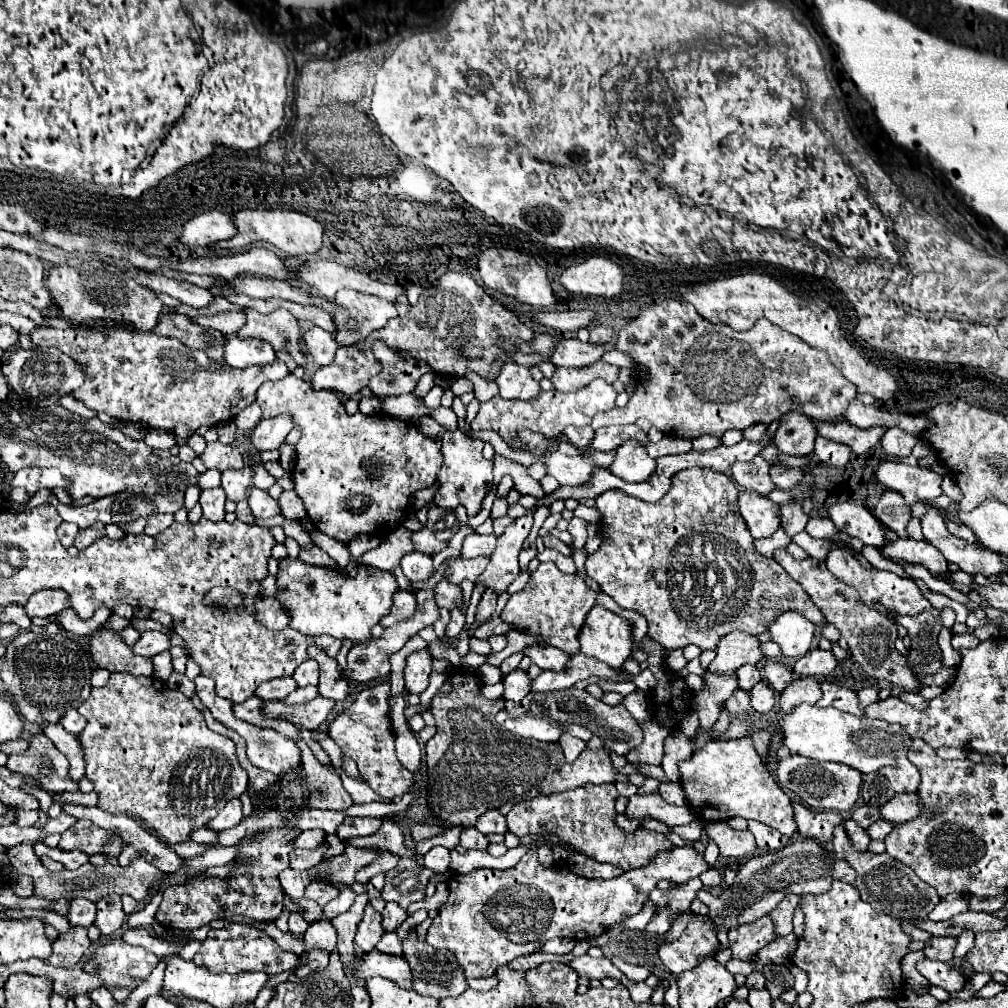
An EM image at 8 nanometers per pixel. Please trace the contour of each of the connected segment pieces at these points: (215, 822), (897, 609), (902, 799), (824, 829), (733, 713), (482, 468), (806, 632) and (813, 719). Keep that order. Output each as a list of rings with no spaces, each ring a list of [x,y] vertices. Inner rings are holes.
[[[235,798],[235,800],[231,800],[231,802],[227,802],[227,806],[225,806],[213,820],[209,820],[209,824],[205,824],[205,828],[219,832],[219,830],[237,826],[237,824],[241,822],[241,818],[243,818],[243,812],[241,812],[241,800]]]
[[[833,550],[829,552],[827,560],[825,560],[829,572],[843,580],[845,584],[857,588],[861,600],[867,604],[867,606],[873,606],[875,602],[881,602],[889,612],[891,616],[915,616],[927,608],[931,608],[929,600],[921,594],[919,586],[913,582],[913,580],[903,580],[891,572],[885,572],[885,570],[879,570],[875,566],[871,568],[865,568],[857,558],[855,558],[855,552],[853,550]]]
[[[899,794],[889,804],[881,806],[879,812],[881,812],[883,820],[889,820],[893,824],[903,824],[903,822],[909,822],[909,820],[921,816],[923,806],[921,806],[921,798],[917,794]]]
[[[793,804],[793,810],[799,834],[821,844],[833,838],[835,826],[843,824],[843,818],[837,812],[815,812],[805,808],[803,804]]]
[[[737,688],[733,696],[725,702],[725,710],[729,712],[729,728],[721,736],[715,730],[709,730],[711,740],[735,740],[741,736],[747,736],[749,726],[753,724],[753,708],[751,708],[751,696],[749,692]]]
[[[461,430],[455,432],[447,432],[441,438],[441,452],[443,452],[443,466],[439,470],[437,476],[437,490],[435,490],[435,498],[433,502],[441,508],[453,510],[457,506],[465,506],[469,516],[475,516],[481,510],[481,504],[485,500],[485,496],[491,492],[493,488],[493,460],[485,460],[482,450],[485,445],[483,440],[475,440],[475,438],[467,438],[461,434]]]
[[[783,612],[771,624],[769,632],[785,656],[801,658],[809,652],[811,640],[815,636],[815,626],[809,626],[809,620],[799,620],[797,612]]]
[[[801,704],[793,708],[791,714],[781,712],[779,720],[785,736],[785,746],[793,754],[809,756],[817,762],[845,764],[863,774],[875,772],[883,766],[897,764],[899,756],[907,756],[911,744],[911,736],[899,724],[871,720],[871,718],[857,718],[837,708],[817,708]]]

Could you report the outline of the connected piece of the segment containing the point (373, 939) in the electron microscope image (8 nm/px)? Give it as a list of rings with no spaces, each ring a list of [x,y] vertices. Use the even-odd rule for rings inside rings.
[[[369,904],[365,906],[365,916],[363,922],[359,924],[357,936],[355,936],[355,944],[363,950],[363,952],[371,952],[377,944],[377,940],[383,936],[383,926],[381,926],[381,916],[377,910],[373,910]]]

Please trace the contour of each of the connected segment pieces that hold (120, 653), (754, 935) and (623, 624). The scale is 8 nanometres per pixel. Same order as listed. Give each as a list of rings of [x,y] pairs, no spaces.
[[[99,624],[97,630],[87,640],[87,652],[95,660],[97,668],[107,668],[109,672],[127,672],[133,676],[153,676],[151,658],[133,654],[133,648],[127,646],[119,632],[109,630],[105,624]]]
[[[763,916],[761,920],[741,924],[729,930],[733,958],[739,958],[739,960],[751,960],[751,956],[763,946],[767,946],[773,938],[775,938],[773,922],[769,916]]]
[[[595,604],[581,626],[579,652],[621,670],[621,664],[631,656],[631,650],[631,622]]]

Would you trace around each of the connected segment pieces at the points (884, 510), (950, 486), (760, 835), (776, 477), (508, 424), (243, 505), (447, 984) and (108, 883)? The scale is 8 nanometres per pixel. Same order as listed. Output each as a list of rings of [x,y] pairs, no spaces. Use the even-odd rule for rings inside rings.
[[[887,490],[887,494],[881,496],[873,514],[879,518],[879,522],[883,522],[889,530],[893,530],[899,538],[909,538],[907,524],[911,520],[911,506],[905,504],[899,492]]]
[[[945,476],[945,482],[943,482],[943,490],[945,490],[945,494],[957,504],[959,500],[961,500],[961,490],[957,488],[957,484],[949,478],[949,476]]]
[[[749,820],[749,832],[755,836],[761,852],[777,852],[789,844],[787,836],[781,836],[777,830],[773,830],[757,820]]]
[[[771,466],[771,478],[777,488],[793,490],[801,484],[803,472],[799,468],[785,468],[785,466]]]
[[[593,380],[589,386],[581,388],[579,392],[573,394],[563,394],[557,390],[551,392],[541,392],[533,402],[523,402],[523,400],[505,400],[501,396],[493,396],[487,402],[481,402],[479,412],[475,420],[471,422],[471,430],[493,430],[497,432],[513,450],[525,450],[527,444],[519,440],[519,432],[529,430],[537,432],[545,438],[555,438],[559,436],[567,426],[587,426],[591,424],[591,418],[597,412],[611,410],[615,406],[617,392],[611,384],[605,380]]]
[[[246,500],[237,503],[237,508],[235,513],[238,520],[246,522],[246,524],[251,524],[251,525],[254,524],[254,516]]]
[[[409,930],[403,948],[405,960],[413,972],[413,988],[423,996],[441,1000],[445,996],[461,996],[461,992],[469,988],[461,966],[453,960],[453,952],[437,952],[431,944],[421,942],[415,936],[415,930]]]
[[[25,842],[25,844],[15,846],[17,854],[11,858],[11,866],[13,866],[13,868],[19,866],[21,872],[25,872],[25,874],[29,874],[29,876],[33,878],[33,882],[35,882],[35,896],[37,896],[37,898],[59,900],[59,898],[81,896],[81,898],[87,898],[87,900],[97,902],[97,900],[101,900],[101,898],[107,896],[107,894],[119,894],[119,896],[121,896],[121,894],[129,894],[129,896],[133,896],[137,902],[141,902],[141,900],[147,898],[147,890],[149,890],[151,884],[155,884],[157,880],[161,880],[161,886],[167,886],[167,882],[169,882],[169,876],[167,876],[167,874],[159,872],[153,864],[149,864],[149,862],[143,860],[143,858],[133,860],[131,866],[125,866],[125,868],[121,868],[121,866],[111,866],[111,864],[105,864],[105,866],[97,868],[97,866],[93,866],[93,864],[87,862],[85,866],[81,866],[79,870],[73,870],[73,872],[71,872],[71,870],[51,872],[51,870],[47,870],[47,868],[41,864],[41,860],[37,858],[37,854],[33,852],[33,844],[35,844],[35,842]]]

